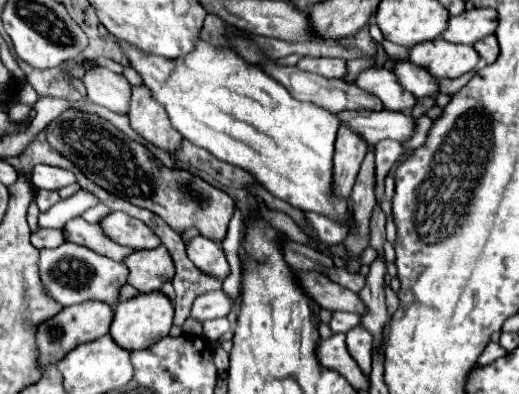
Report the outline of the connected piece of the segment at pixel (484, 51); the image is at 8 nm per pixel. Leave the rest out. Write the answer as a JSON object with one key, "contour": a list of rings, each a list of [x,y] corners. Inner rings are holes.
{"contour":[[[488,35],[478,43],[474,43],[474,49],[484,59],[484,63],[494,63],[498,57],[498,39],[494,35]]]}

